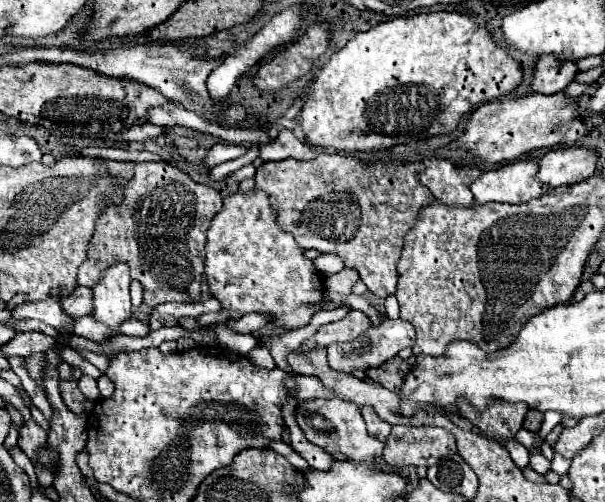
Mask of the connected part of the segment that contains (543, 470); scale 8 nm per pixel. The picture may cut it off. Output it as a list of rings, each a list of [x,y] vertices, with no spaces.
[[[541,451],[530,454],[530,467],[538,474],[544,475],[550,470],[551,462],[548,461]]]

